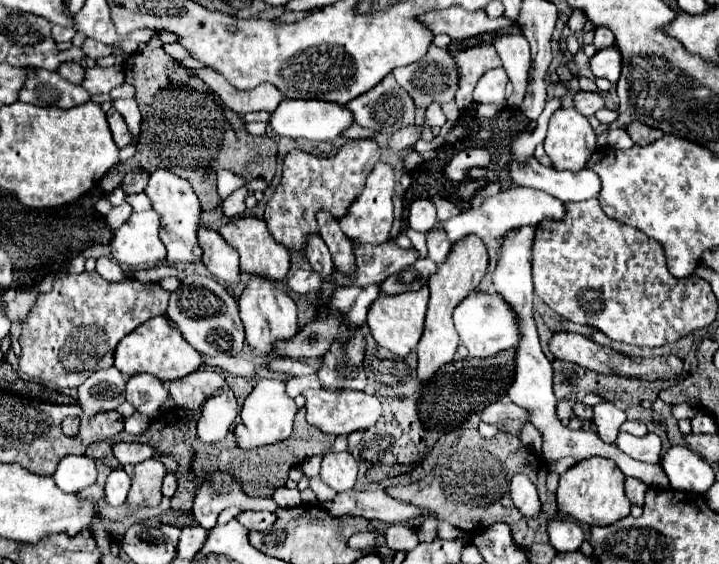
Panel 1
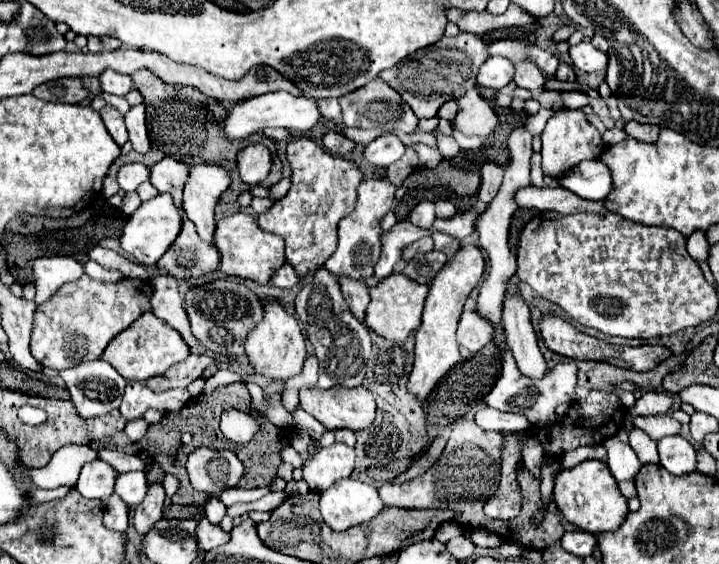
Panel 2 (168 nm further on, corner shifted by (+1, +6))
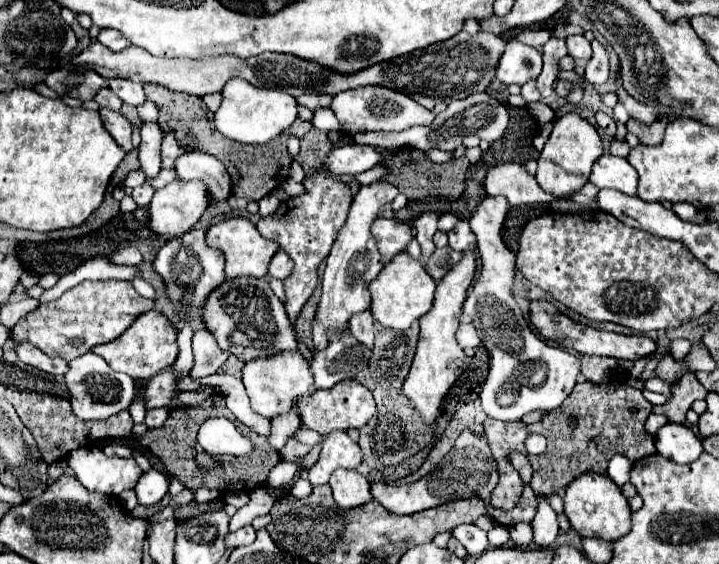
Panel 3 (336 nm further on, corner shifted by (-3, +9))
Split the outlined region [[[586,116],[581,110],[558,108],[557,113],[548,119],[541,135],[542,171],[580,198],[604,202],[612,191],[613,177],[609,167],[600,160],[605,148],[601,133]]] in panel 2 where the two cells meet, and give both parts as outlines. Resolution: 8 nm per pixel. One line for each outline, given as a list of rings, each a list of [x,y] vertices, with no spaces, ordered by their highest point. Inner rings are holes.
[[[558,108],[557,113],[548,119],[544,132],[541,135],[541,166],[546,177],[559,180],[565,172],[577,167],[584,160],[600,160],[604,152],[601,133],[586,119],[587,114],[581,110]]]
[[[584,160],[577,167],[565,172],[559,179],[559,184],[580,198],[604,202],[612,191],[613,177],[603,161]]]

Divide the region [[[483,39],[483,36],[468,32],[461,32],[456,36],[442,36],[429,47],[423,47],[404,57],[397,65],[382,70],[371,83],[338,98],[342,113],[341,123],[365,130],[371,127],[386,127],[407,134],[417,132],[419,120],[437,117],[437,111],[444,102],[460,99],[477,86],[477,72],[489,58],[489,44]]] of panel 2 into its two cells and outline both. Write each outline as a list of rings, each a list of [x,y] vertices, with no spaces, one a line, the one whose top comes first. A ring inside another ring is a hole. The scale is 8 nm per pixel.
[[[461,32],[456,36],[442,36],[439,41],[429,47],[423,47],[419,51],[404,57],[397,65],[382,70],[379,77],[401,95],[402,99],[413,109],[418,120],[437,117],[437,111],[444,102],[460,99],[470,89],[477,86],[477,72],[479,72],[480,66],[489,58],[489,44],[483,39],[483,36],[468,32]]]
[[[379,76],[371,83],[338,98],[338,101],[342,113],[341,123],[348,127],[359,127],[365,130],[371,127],[386,127],[407,134],[413,134],[419,129],[419,120],[413,109]]]

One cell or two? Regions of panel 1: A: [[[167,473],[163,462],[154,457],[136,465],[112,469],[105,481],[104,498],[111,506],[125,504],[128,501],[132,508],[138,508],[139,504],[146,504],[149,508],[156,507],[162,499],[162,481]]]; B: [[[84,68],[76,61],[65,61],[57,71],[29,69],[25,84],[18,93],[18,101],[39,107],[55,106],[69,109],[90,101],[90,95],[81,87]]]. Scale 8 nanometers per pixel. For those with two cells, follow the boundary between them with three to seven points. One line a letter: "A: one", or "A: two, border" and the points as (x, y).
A: two, border (122, 466), (121, 468), (130, 477), (127, 500)
B: two, border (56, 72), (71, 83), (80, 84)

